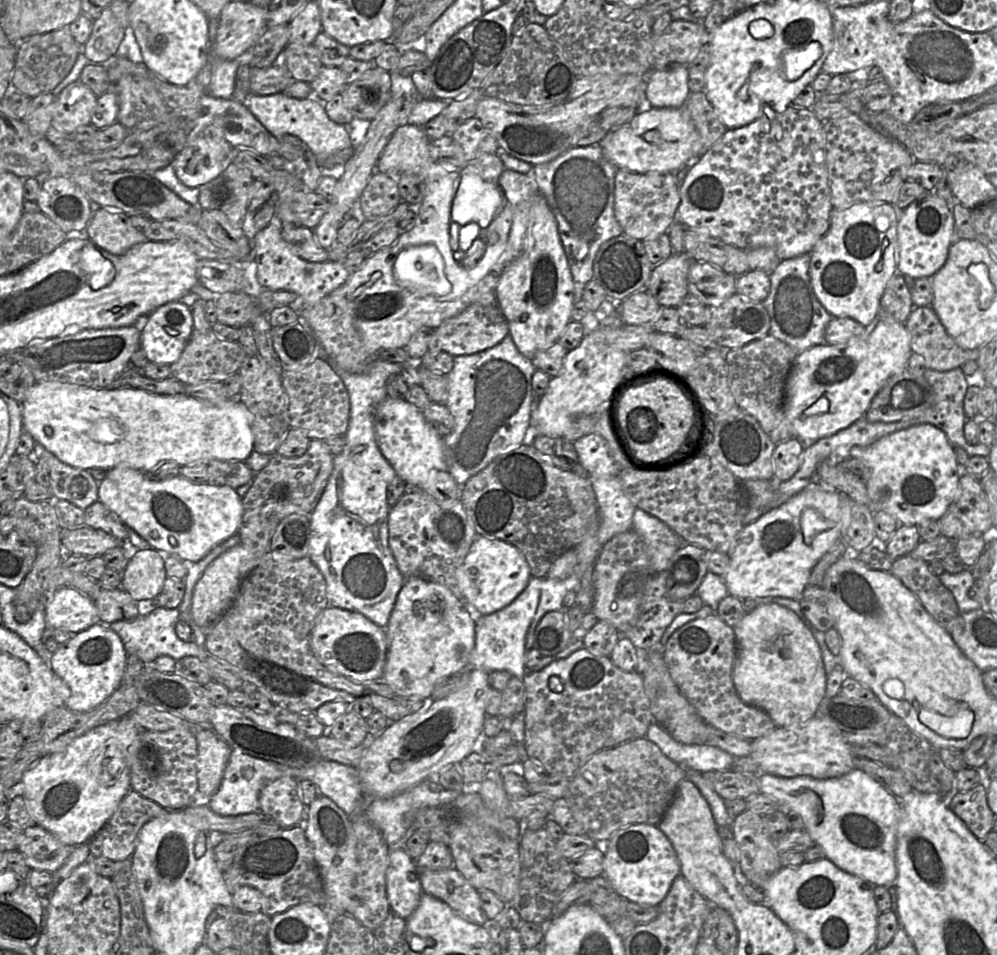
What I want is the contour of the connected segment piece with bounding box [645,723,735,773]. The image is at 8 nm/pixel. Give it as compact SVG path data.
M653 723L645 738L656 744L670 760L700 773L729 770L735 757L711 745L685 745L674 740L661 726Z

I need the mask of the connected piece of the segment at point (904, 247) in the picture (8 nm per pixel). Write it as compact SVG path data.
M933 192L923 199L899 211L897 225L897 271L914 279L932 278L946 263L948 253L955 238L955 223L951 204L937 197Z

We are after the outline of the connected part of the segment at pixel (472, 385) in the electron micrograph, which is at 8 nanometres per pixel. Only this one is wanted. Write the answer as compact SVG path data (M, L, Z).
M508 335L494 347L484 351L454 357L453 368L447 374L448 396L444 405L454 417L453 431L443 437L447 471L455 482L462 486L469 478L483 470L496 457L513 450L524 443L531 443L531 412L535 405L531 380L535 366L530 358L519 352Z

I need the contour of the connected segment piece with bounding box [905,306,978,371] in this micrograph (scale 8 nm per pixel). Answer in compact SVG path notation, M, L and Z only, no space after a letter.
M932 306L913 307L905 326L910 334L912 352L921 355L928 369L947 371L961 367L969 360L976 360L978 349L964 349L947 333Z

